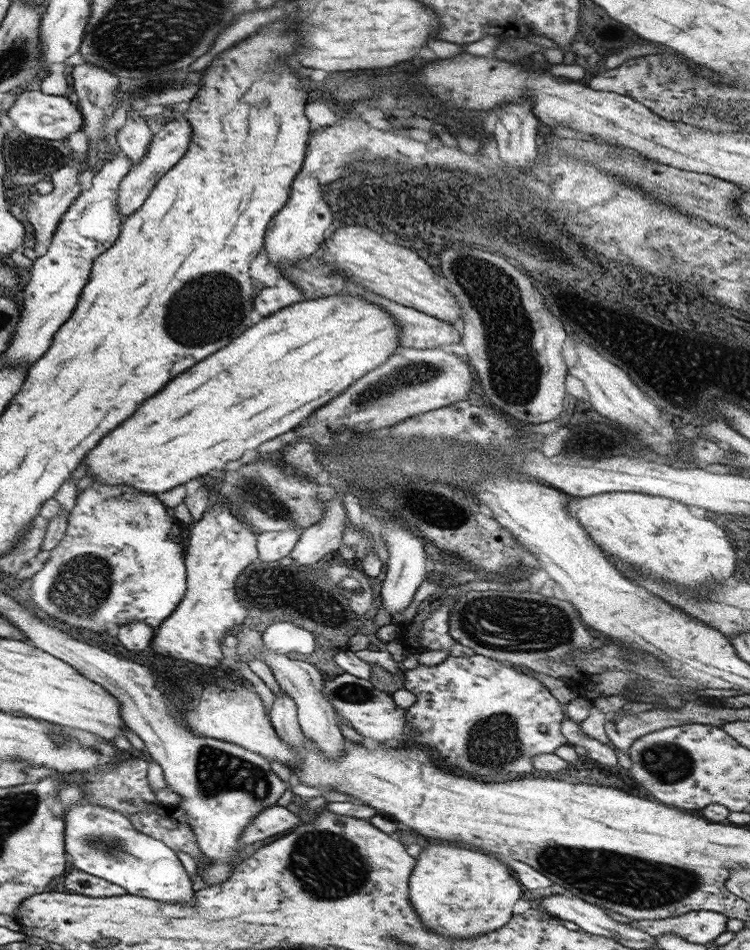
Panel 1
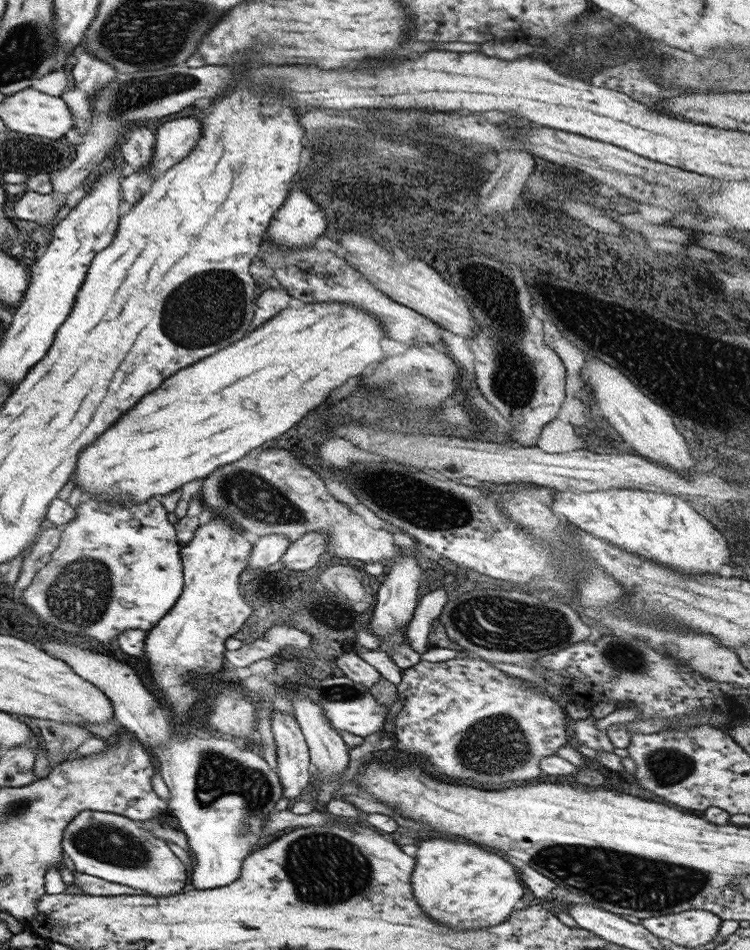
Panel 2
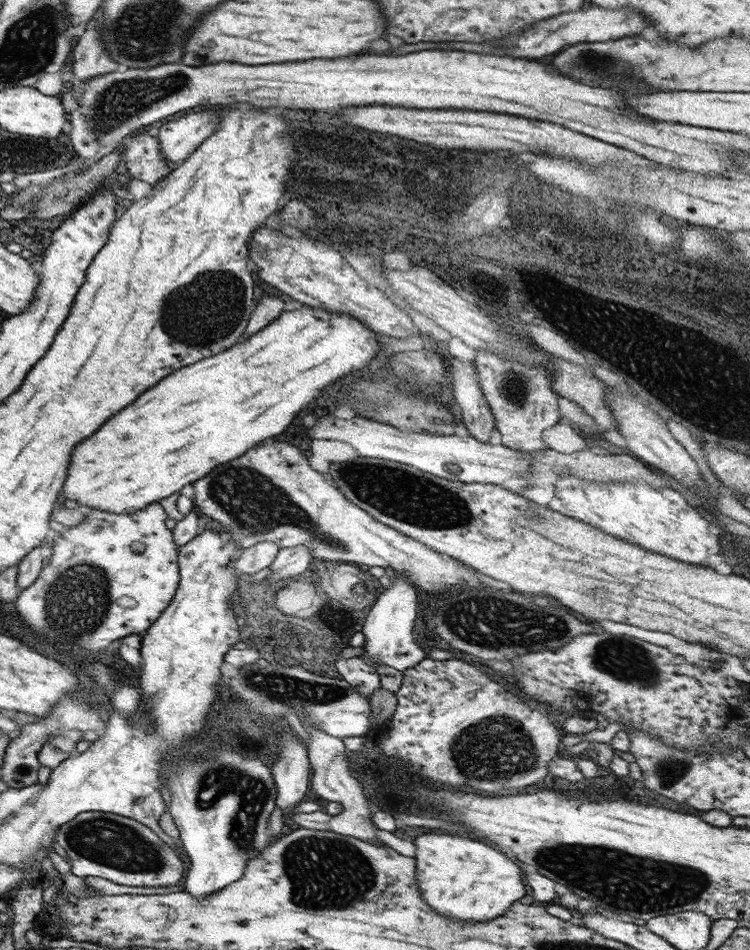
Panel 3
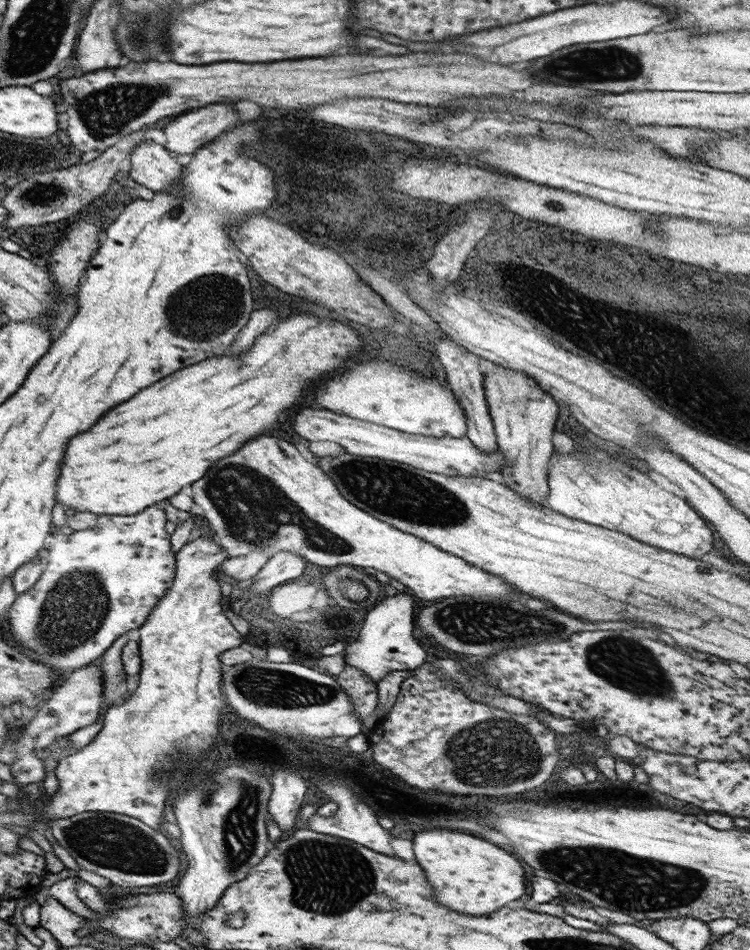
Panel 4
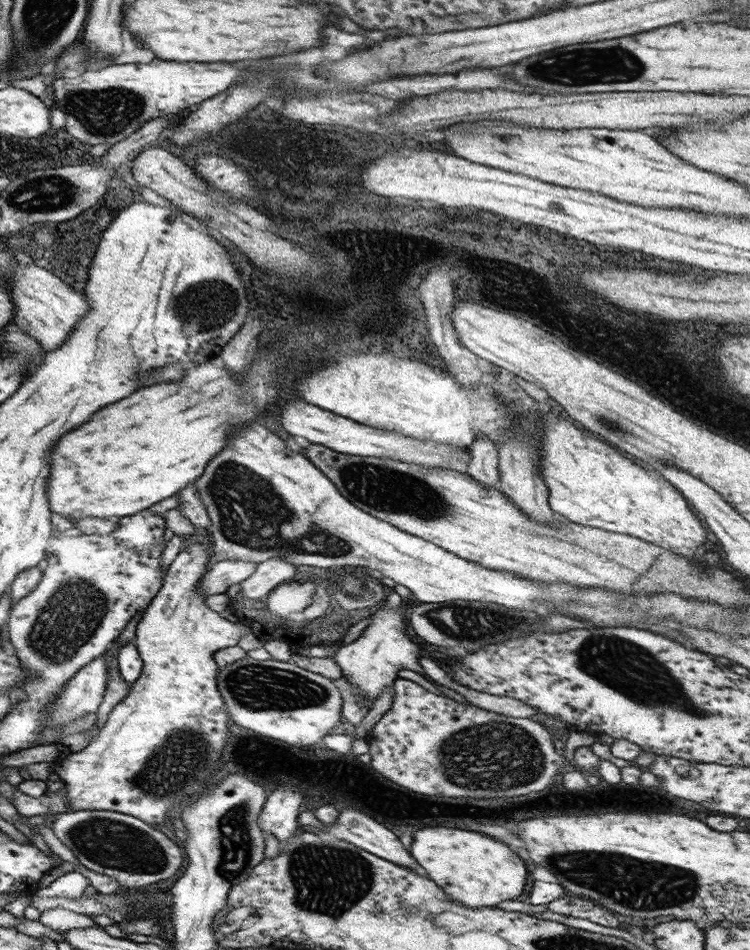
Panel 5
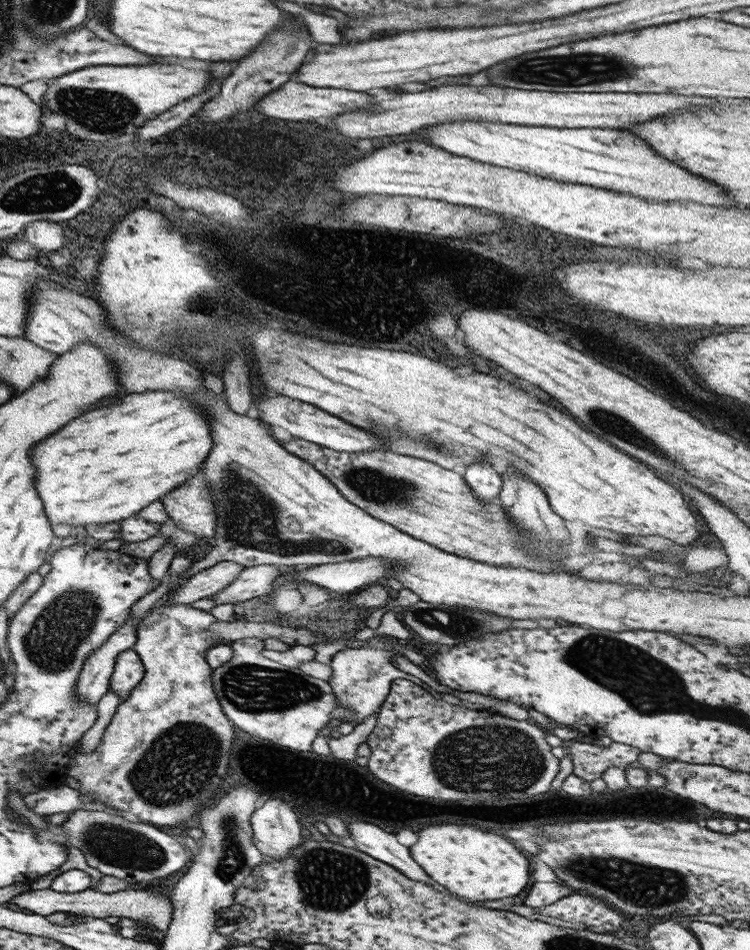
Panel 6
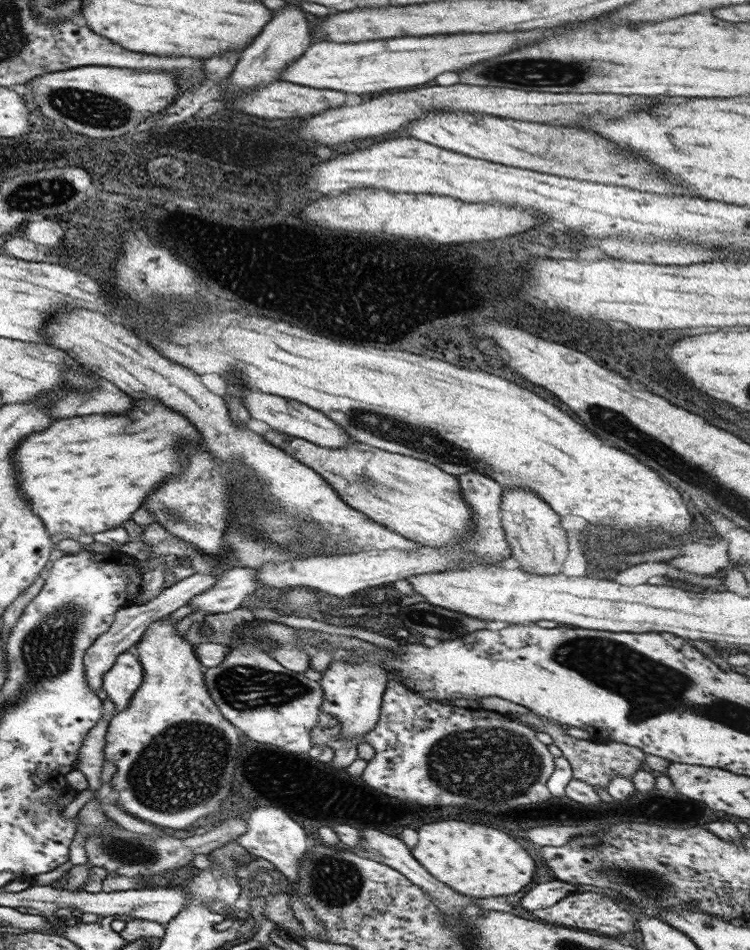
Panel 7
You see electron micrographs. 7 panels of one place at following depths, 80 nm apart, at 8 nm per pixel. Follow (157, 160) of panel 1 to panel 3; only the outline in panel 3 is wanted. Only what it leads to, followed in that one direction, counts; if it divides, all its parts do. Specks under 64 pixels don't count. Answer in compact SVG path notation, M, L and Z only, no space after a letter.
M214 107L199 113L185 114L177 120L163 123L156 138L159 151L168 164L187 159L218 125L219 112Z

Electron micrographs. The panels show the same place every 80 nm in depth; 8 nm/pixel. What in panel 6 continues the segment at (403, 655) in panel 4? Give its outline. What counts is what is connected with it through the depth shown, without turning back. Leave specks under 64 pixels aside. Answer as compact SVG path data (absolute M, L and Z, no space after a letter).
M385 634L373 636L361 648L344 648L331 657L329 665L332 675L327 679L327 682L335 695L335 702L337 702L335 708L349 710L354 718L351 722L354 726L366 716L378 712L389 692L392 680L409 677L407 673L399 671L391 663L393 654L399 654L395 648L391 647L391 641L394 640Z

